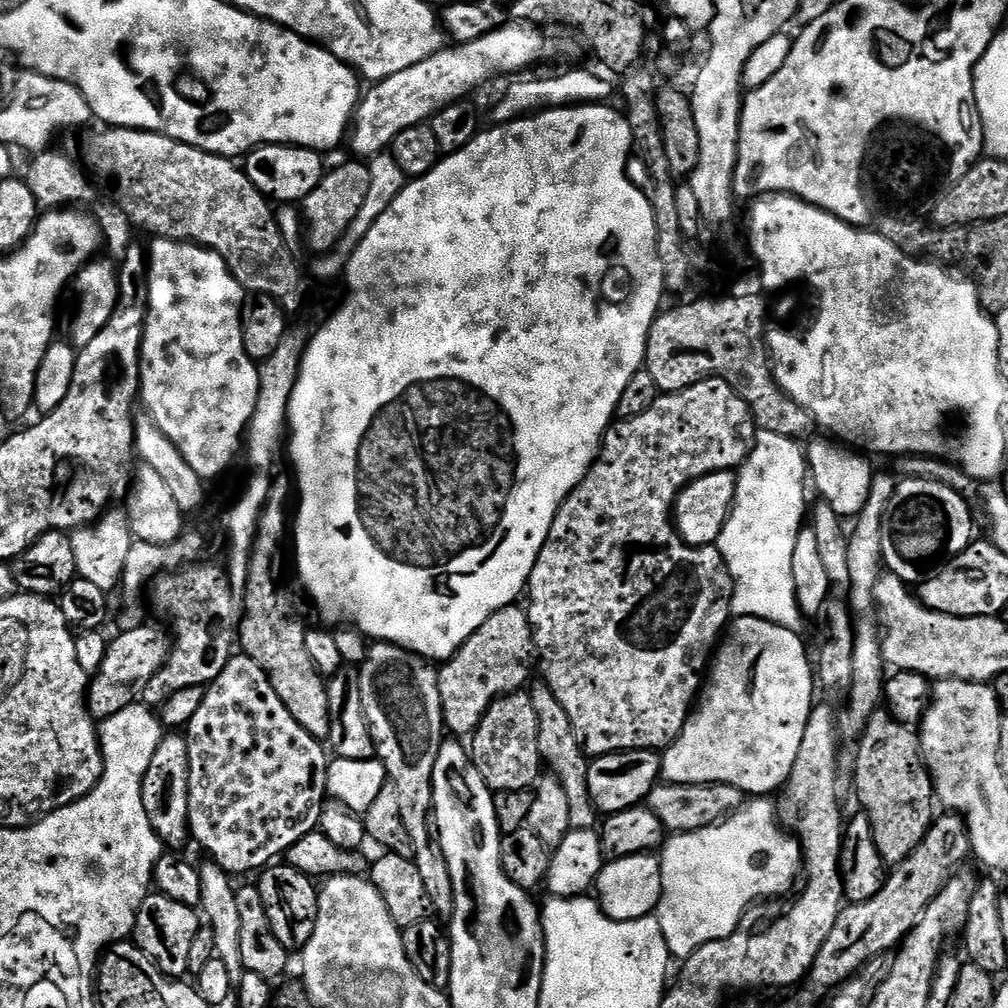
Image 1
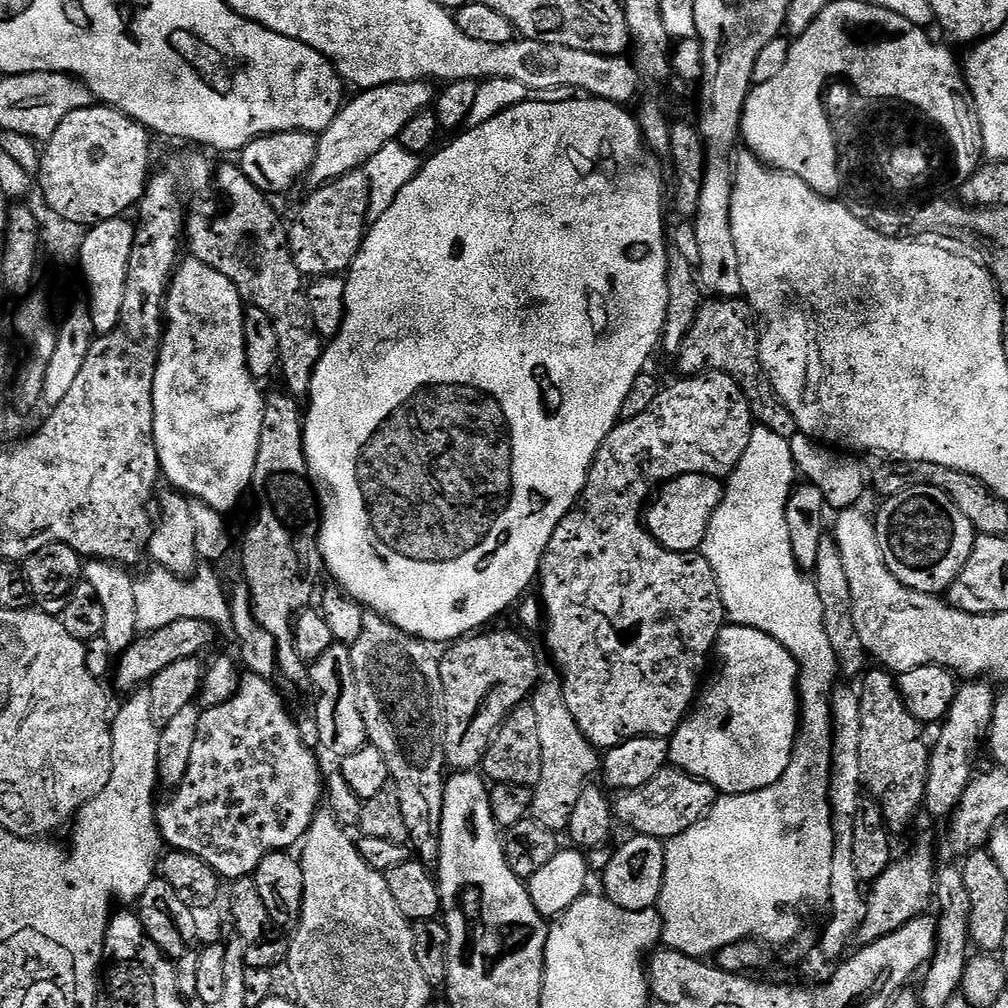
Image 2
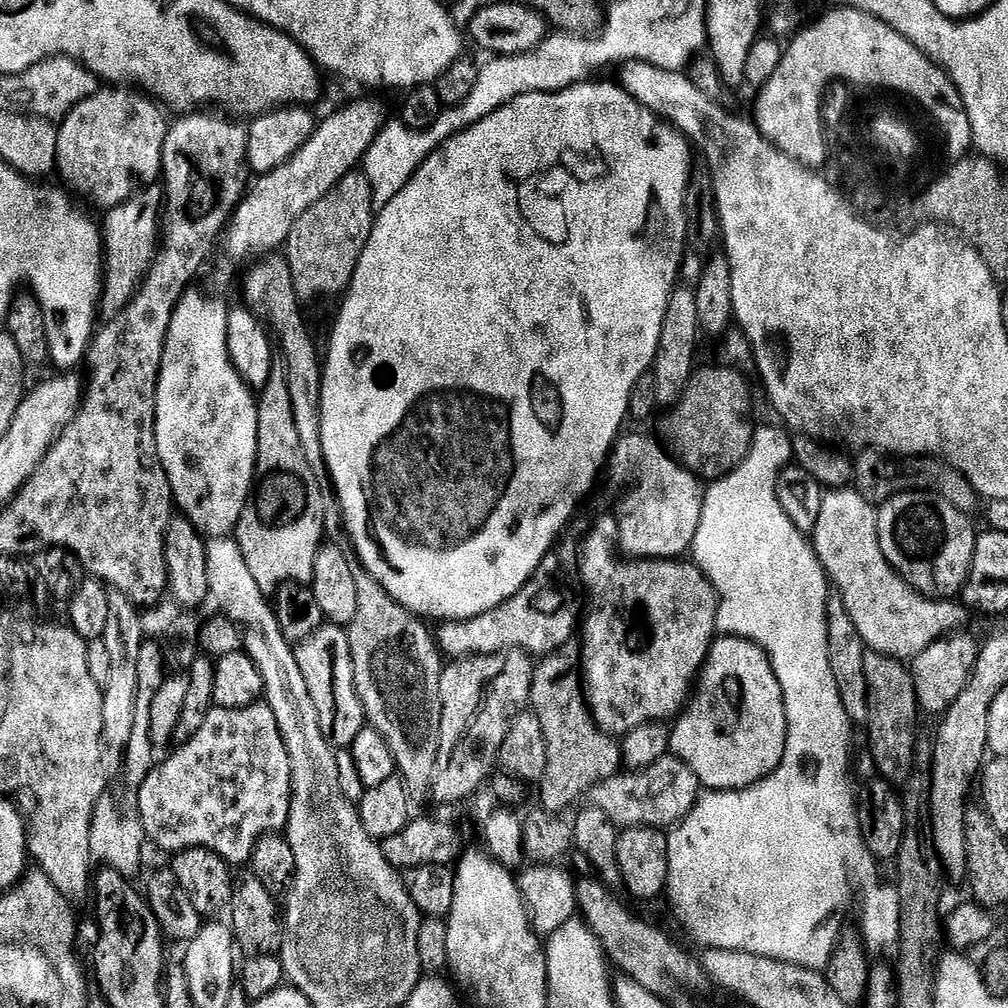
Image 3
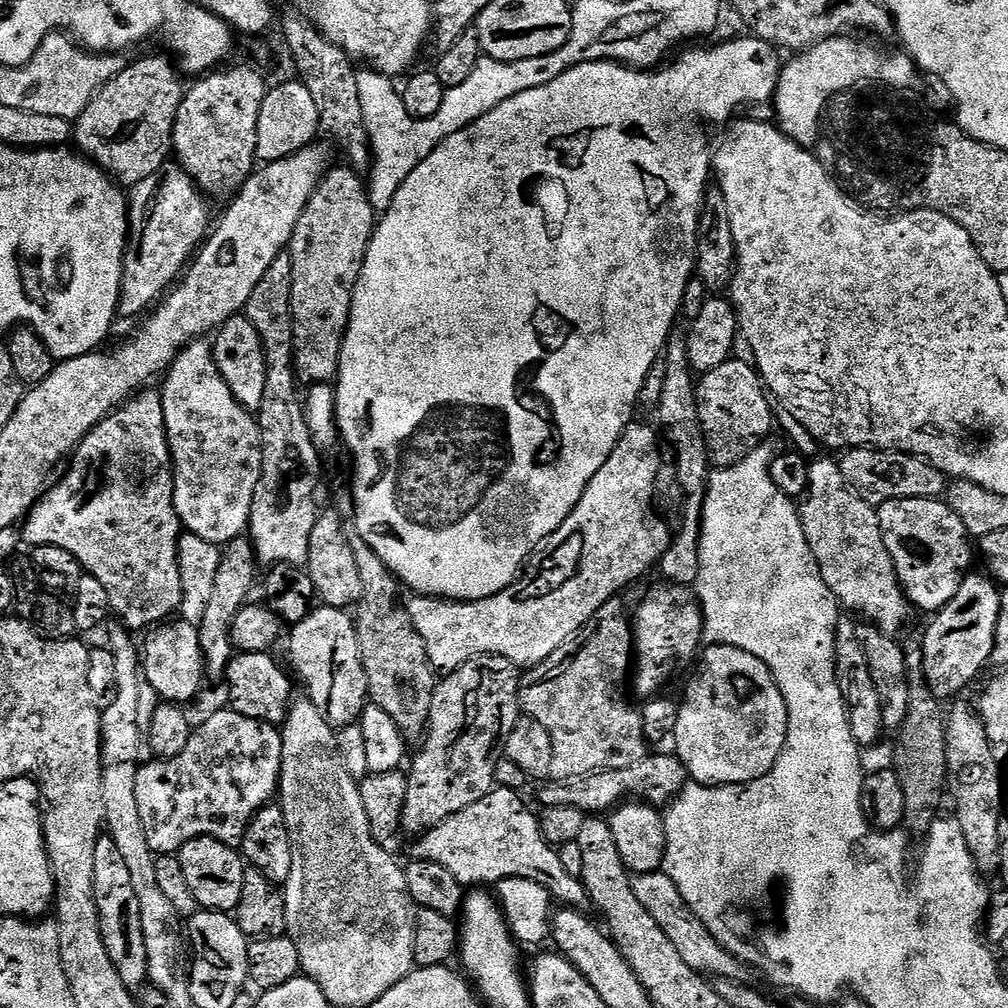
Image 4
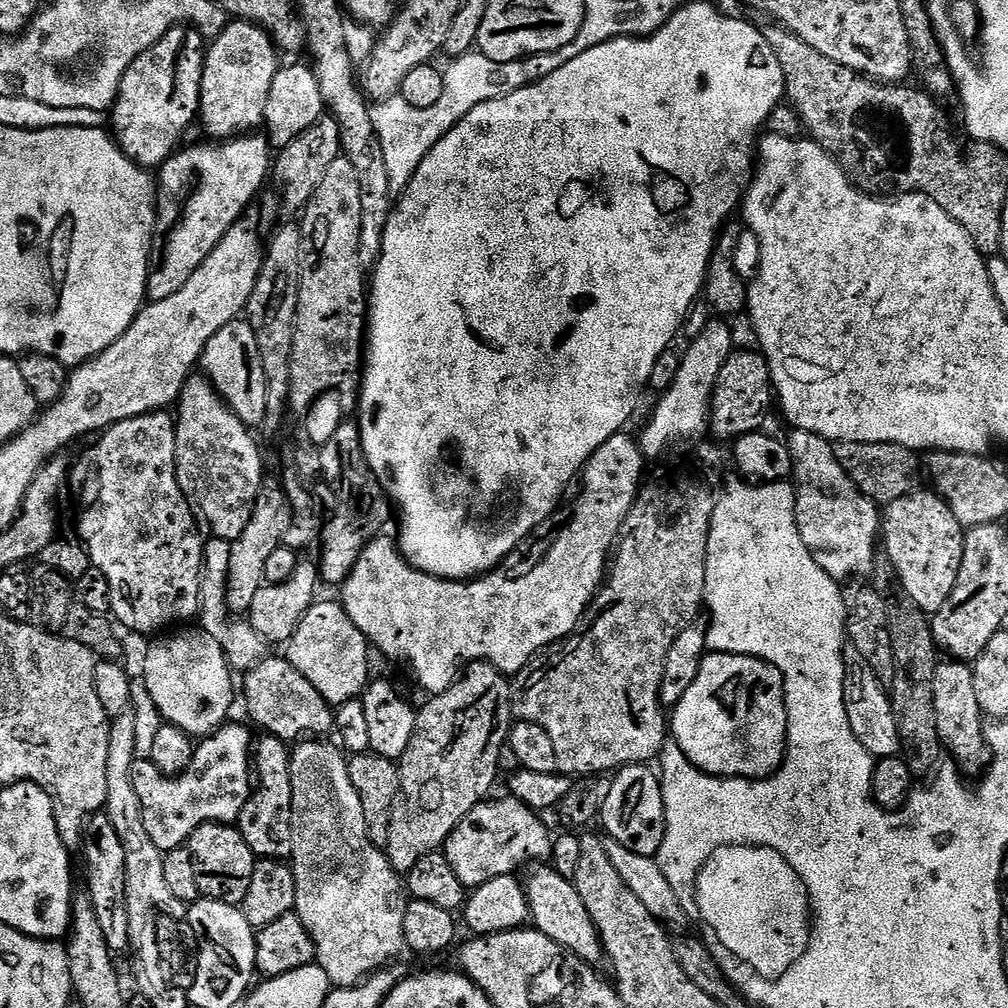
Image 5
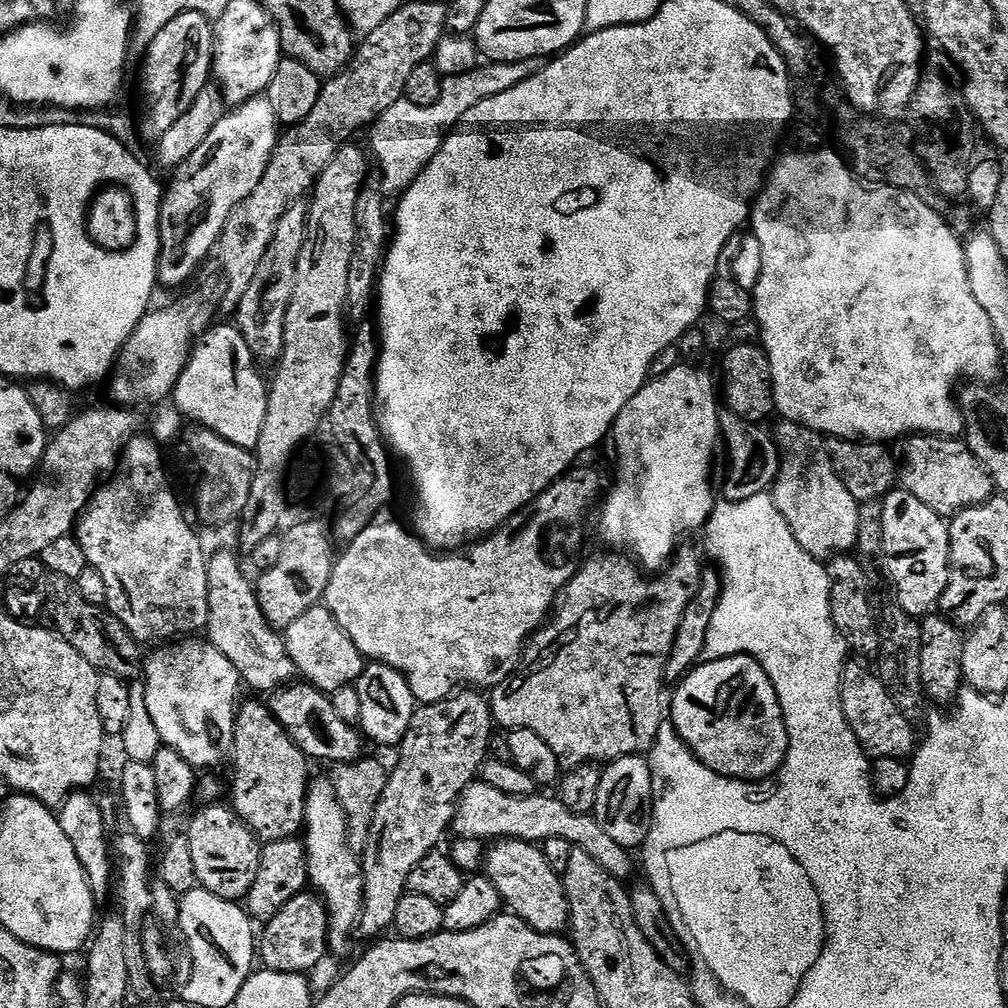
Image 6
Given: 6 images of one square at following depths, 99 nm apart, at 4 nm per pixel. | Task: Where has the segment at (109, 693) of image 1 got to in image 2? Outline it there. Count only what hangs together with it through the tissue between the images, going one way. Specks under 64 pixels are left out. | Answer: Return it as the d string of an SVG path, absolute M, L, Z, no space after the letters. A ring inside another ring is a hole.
M186 618L182 621L172 622L156 632L137 635L130 647L118 656L118 663L114 668L116 684L124 691L131 694L141 686L147 685L166 666L174 666L174 662L182 662L199 657L199 652L204 652L216 640L218 629L210 621Z

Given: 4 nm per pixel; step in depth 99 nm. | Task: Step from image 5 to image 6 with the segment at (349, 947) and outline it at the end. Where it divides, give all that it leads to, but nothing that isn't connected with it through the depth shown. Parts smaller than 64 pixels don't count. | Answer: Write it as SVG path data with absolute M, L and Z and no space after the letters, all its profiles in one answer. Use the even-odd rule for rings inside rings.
M313 779L308 785L302 839L309 885L328 908L328 947L333 953L344 952L348 948L348 935L357 931L360 910L364 906L364 873L357 853L348 845L346 814L334 794L331 779Z

